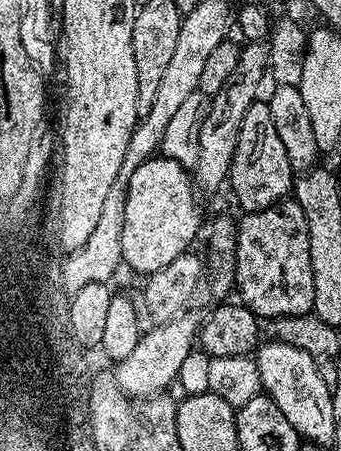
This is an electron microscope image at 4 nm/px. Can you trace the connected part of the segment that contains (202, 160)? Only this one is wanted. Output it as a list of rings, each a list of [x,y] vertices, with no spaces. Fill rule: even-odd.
[[[264,41],[245,42],[240,47],[238,67],[231,73],[225,89],[212,99],[207,120],[203,120],[203,128],[199,132],[199,160],[191,168],[193,185],[198,191],[213,194],[220,186],[229,181],[231,160],[235,154],[235,144],[239,140],[239,124],[243,124],[243,116],[253,102],[258,101],[261,81],[267,78],[269,69],[269,47]]]

